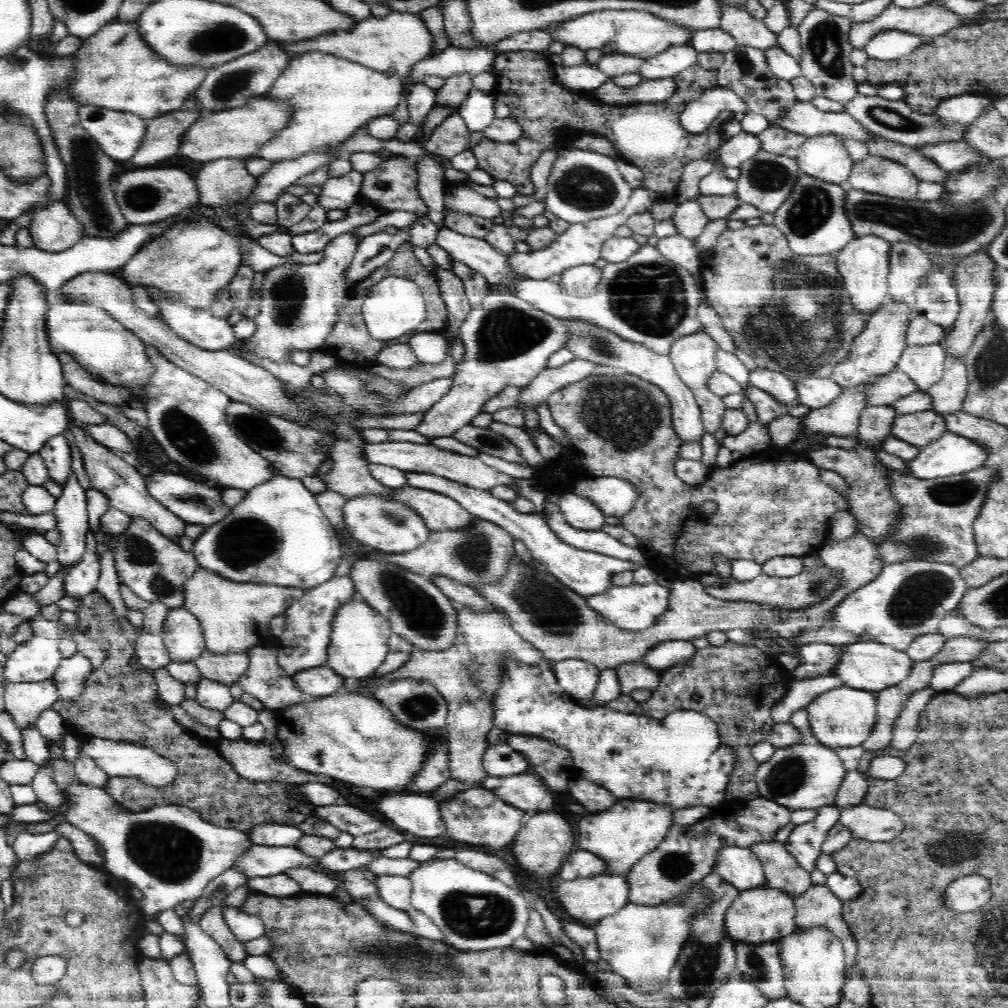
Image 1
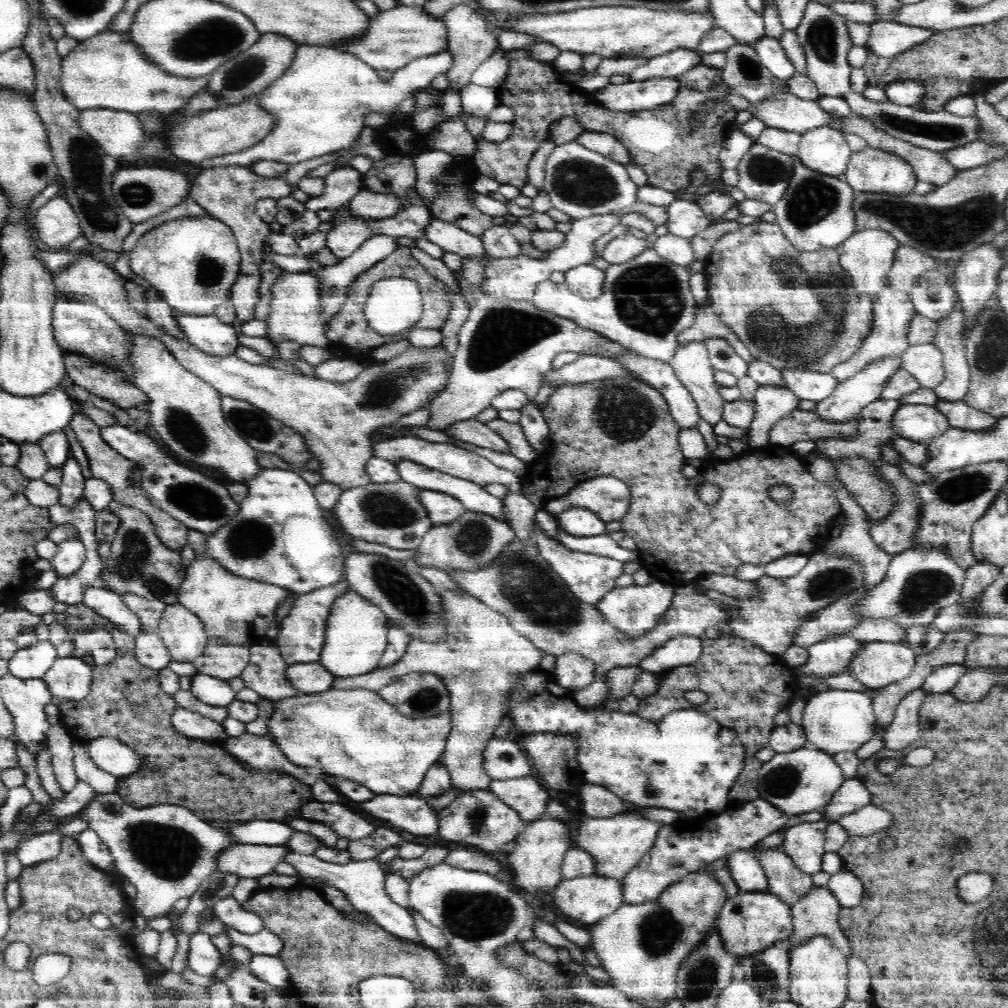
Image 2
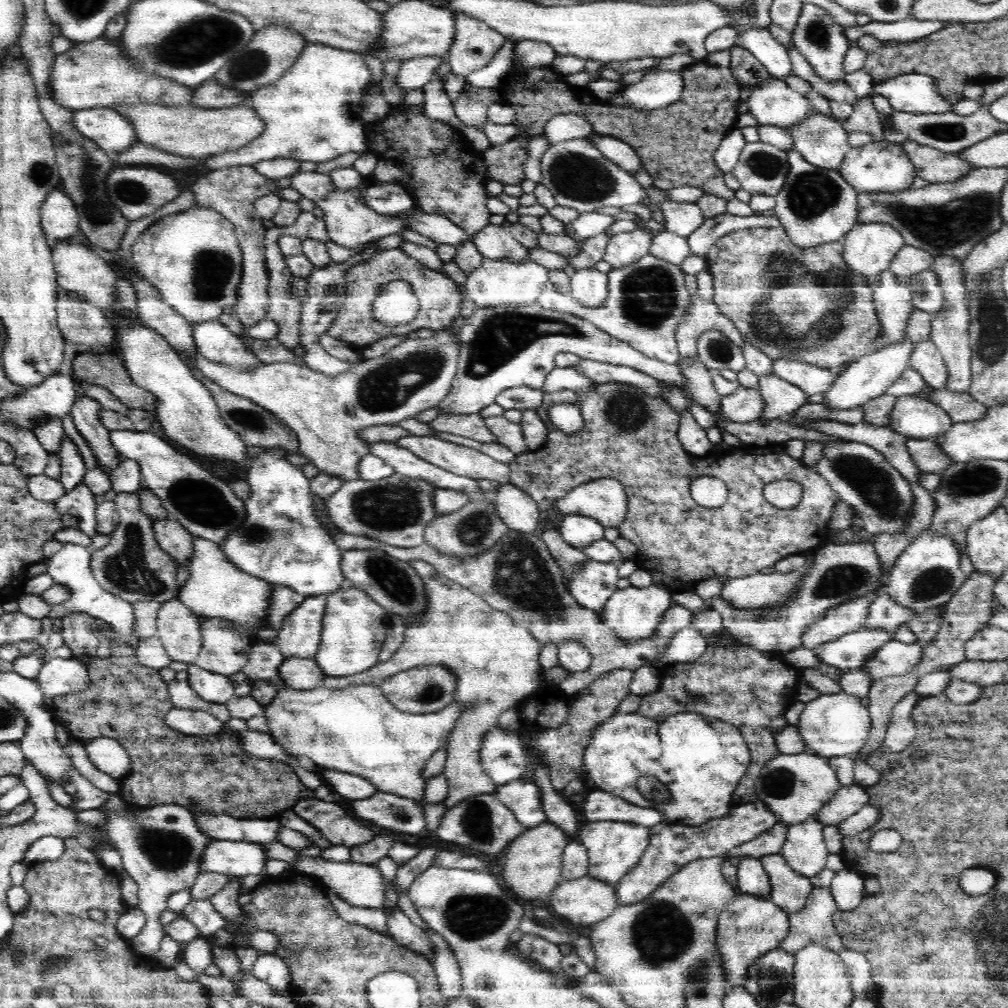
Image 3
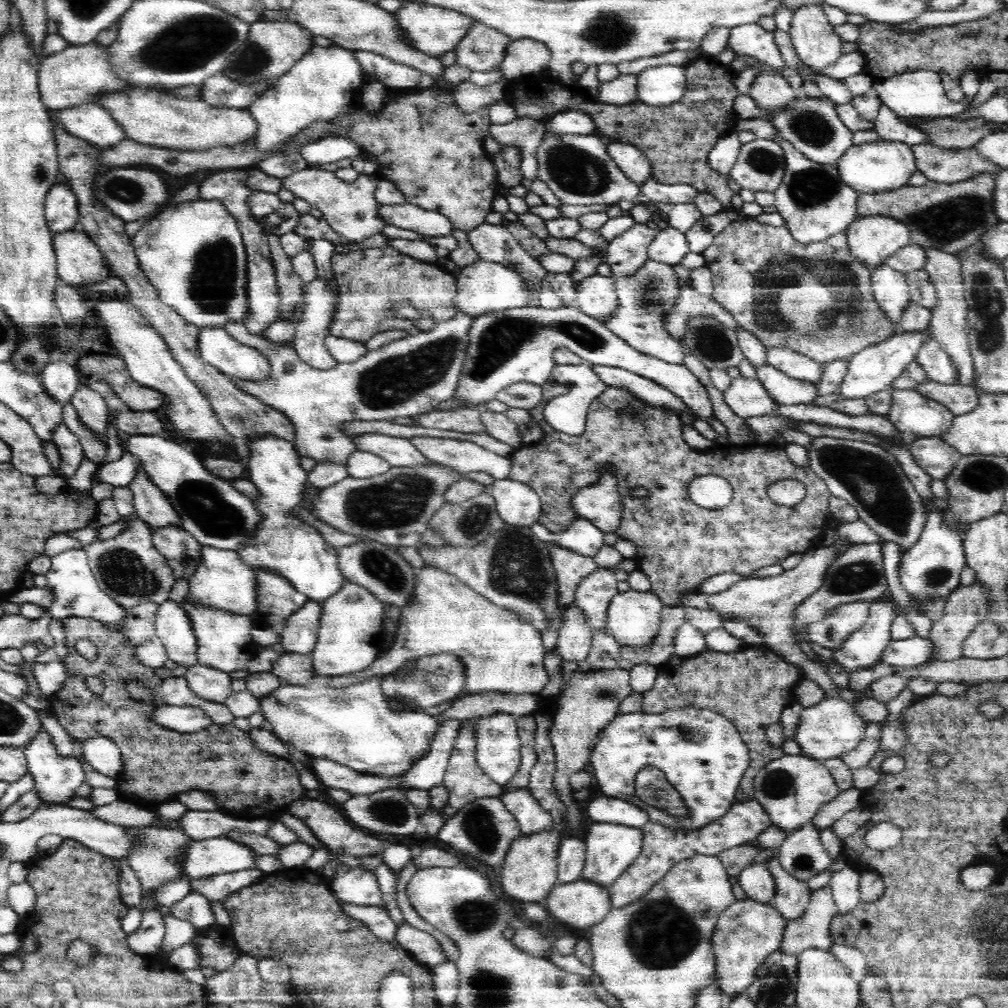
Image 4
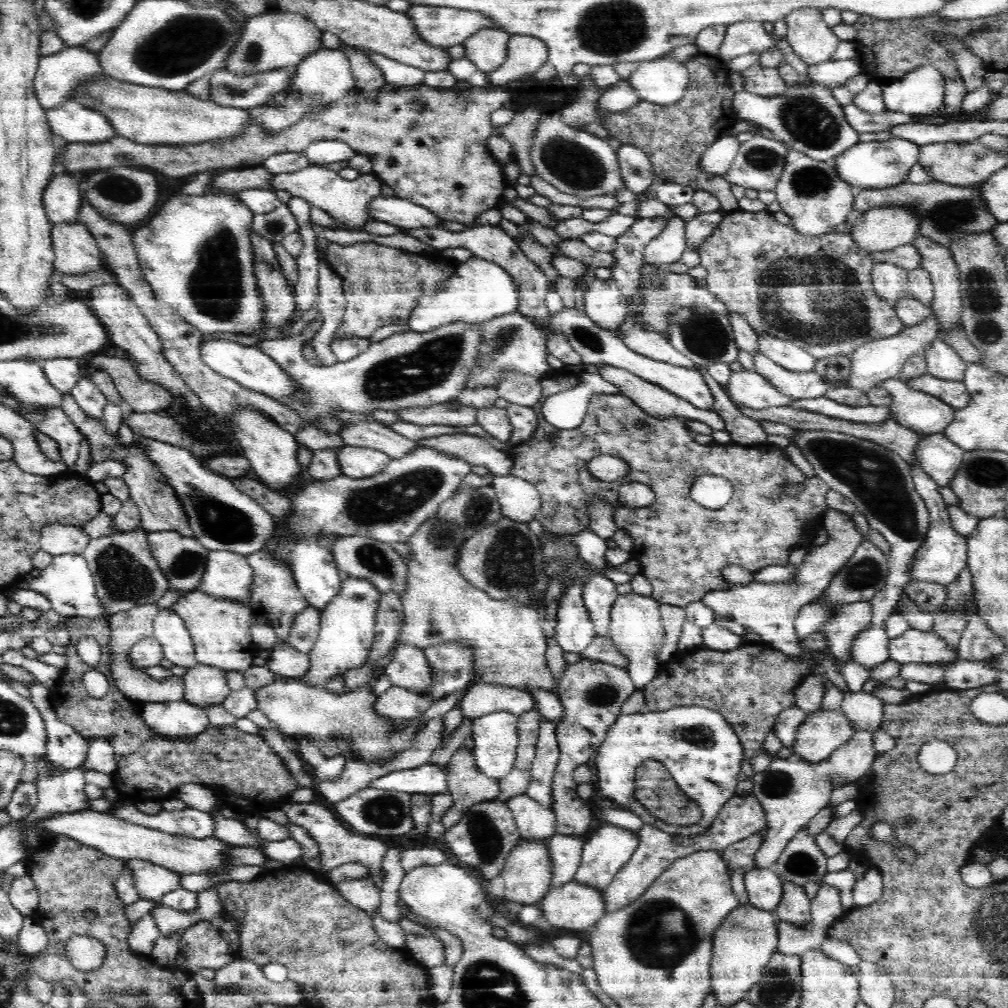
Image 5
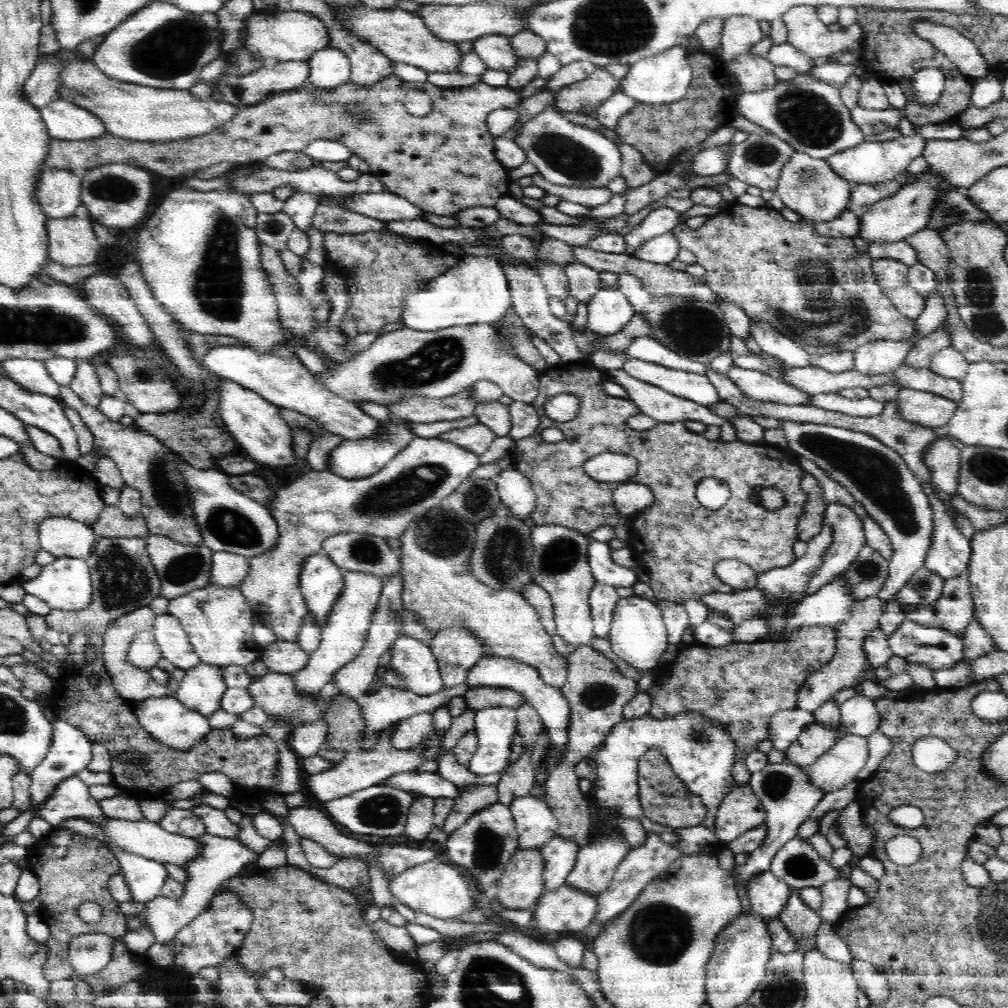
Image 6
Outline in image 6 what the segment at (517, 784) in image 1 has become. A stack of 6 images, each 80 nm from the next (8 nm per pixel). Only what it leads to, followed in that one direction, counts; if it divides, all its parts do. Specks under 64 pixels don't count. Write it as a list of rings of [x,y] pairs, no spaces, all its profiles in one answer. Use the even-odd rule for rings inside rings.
[[[522,796],[513,800],[509,807],[518,835],[518,848],[540,850],[557,836],[559,822],[545,799]]]

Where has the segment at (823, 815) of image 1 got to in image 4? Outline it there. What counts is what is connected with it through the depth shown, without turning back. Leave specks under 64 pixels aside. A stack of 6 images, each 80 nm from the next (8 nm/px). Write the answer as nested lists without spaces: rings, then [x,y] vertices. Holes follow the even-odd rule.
[[[811,822],[803,824],[787,834],[778,850],[780,866],[798,880],[810,880],[832,865],[832,853],[820,841],[820,831]]]

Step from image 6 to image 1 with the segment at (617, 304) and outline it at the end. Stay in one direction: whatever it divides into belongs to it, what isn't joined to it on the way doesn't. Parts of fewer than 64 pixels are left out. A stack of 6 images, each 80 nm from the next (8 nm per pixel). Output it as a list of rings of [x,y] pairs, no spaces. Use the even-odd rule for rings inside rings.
[[[595,264],[578,265],[560,274],[565,290],[579,296],[594,294],[596,285],[601,281],[601,268]]]

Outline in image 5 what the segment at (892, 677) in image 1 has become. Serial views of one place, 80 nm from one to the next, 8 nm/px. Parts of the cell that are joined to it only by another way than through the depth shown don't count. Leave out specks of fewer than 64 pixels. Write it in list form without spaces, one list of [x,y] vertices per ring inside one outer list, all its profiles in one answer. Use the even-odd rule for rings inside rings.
[[[909,628],[889,645],[890,660],[900,663],[954,663],[958,652],[952,651],[939,636],[931,630],[920,631]]]

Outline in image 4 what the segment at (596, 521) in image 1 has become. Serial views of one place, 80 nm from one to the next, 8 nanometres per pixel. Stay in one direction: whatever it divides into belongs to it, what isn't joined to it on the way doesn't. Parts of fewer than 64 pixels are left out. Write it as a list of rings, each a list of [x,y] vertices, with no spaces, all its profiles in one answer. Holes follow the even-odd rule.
[[[578,517],[574,519],[562,532],[550,532],[539,521],[530,529],[543,542],[556,543],[564,548],[578,552],[584,556],[593,556],[604,544],[604,532],[588,519]]]

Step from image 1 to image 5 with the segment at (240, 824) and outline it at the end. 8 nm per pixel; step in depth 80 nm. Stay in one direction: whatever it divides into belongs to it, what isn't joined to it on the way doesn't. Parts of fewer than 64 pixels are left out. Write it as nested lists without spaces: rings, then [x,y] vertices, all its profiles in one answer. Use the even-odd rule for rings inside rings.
[[[73,616],[68,619],[65,628],[69,632],[70,643],[66,647],[66,668],[58,685],[50,691],[49,701],[53,712],[62,722],[76,729],[76,733],[88,739],[102,738],[108,740],[114,747],[114,759],[116,759],[116,770],[112,773],[113,789],[116,793],[128,801],[135,802],[142,792],[148,791],[154,794],[156,802],[170,797],[174,790],[194,783],[200,786],[212,788],[227,806],[235,807],[245,814],[262,816],[268,810],[274,810],[277,806],[289,802],[292,793],[299,790],[294,776],[288,771],[284,761],[278,753],[258,734],[248,734],[235,728],[235,726],[213,726],[209,725],[204,732],[181,739],[166,739],[162,735],[151,730],[142,719],[140,704],[126,697],[119,689],[112,677],[111,670],[111,647],[110,647],[110,625],[106,619],[91,619],[84,616]],[[84,637],[92,637],[102,648],[102,658],[96,666],[86,664],[76,653],[76,644]],[[96,670],[106,676],[109,683],[109,690],[103,698],[92,698],[84,689],[83,677],[86,672]]]

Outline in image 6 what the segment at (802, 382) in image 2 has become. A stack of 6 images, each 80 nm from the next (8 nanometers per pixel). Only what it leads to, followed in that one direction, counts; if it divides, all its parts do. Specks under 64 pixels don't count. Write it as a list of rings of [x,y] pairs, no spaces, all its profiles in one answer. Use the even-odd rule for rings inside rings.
[[[750,321],[750,334],[761,350],[782,364],[790,367],[806,367],[813,358],[794,339],[778,332],[763,321]]]

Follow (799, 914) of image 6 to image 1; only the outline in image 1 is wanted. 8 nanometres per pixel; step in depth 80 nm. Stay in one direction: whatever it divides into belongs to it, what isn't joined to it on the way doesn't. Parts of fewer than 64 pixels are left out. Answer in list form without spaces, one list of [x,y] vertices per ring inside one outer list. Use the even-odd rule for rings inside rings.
[[[774,840],[756,843],[751,846],[751,851],[762,861],[768,887],[796,898],[813,885],[810,873],[800,867],[785,843]]]

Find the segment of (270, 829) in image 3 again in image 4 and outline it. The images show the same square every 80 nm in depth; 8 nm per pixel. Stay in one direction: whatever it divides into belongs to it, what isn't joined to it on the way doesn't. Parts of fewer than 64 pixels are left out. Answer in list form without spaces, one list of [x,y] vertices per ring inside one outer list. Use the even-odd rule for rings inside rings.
[[[191,802],[190,809],[176,822],[176,825],[182,827],[186,831],[186,835],[192,837],[192,840],[199,841],[207,838],[224,837],[232,830],[266,836],[268,828],[272,826],[274,820],[275,818],[246,820],[236,816],[232,817],[232,814],[220,810],[201,811]]]

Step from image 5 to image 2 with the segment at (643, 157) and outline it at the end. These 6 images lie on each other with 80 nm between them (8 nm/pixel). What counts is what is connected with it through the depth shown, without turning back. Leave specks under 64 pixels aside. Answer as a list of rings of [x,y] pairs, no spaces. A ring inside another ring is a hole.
[[[584,131],[575,138],[575,141],[584,148],[598,152],[598,154],[602,154],[624,167],[632,165],[632,158],[628,154],[628,150],[620,144],[620,141],[616,140],[615,136]]]

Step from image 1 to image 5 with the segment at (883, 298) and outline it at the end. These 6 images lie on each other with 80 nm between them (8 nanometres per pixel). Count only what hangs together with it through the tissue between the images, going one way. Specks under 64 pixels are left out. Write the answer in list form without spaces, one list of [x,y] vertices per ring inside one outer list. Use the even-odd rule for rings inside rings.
[[[881,207],[863,213],[852,222],[850,237],[868,253],[880,253],[912,244],[917,238],[920,221],[912,209]]]

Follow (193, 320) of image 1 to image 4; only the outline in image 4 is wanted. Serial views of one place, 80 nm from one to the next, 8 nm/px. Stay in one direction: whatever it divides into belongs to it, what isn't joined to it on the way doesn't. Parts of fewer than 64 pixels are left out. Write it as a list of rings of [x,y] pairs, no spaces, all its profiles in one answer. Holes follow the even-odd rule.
[[[204,327],[198,335],[201,357],[220,372],[248,381],[267,379],[268,357],[258,349],[242,344],[222,328]]]

